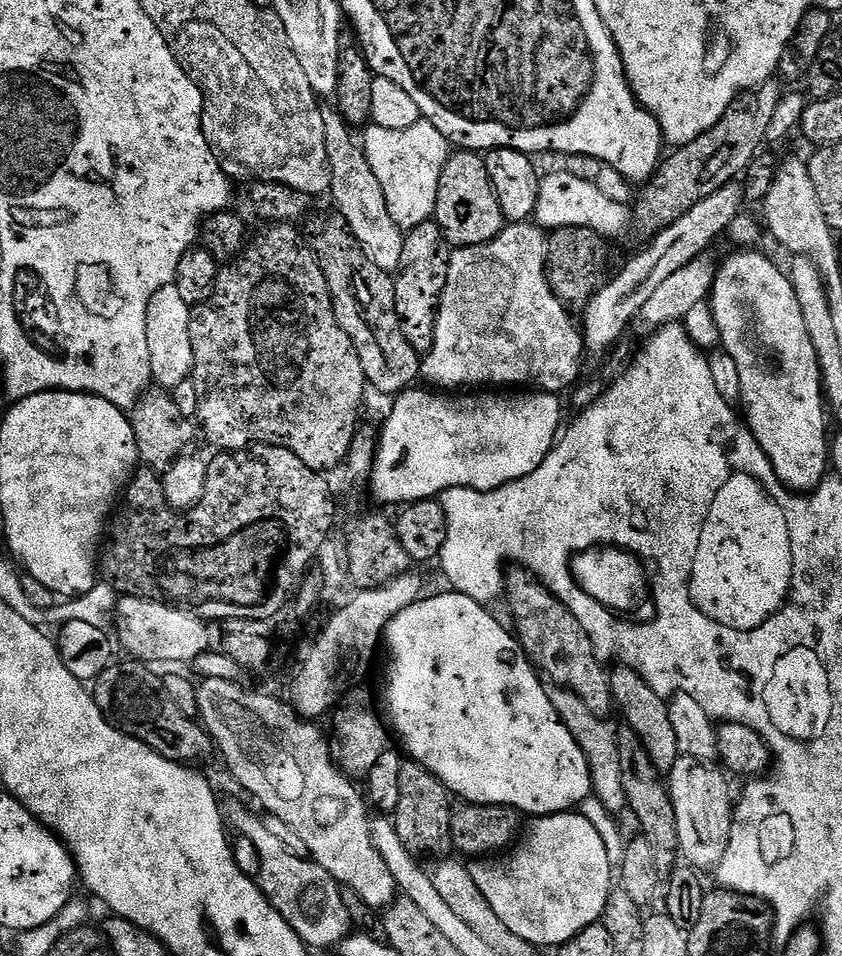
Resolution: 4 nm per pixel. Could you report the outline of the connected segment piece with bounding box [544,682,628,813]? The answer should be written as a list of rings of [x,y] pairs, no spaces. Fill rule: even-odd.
[[[548,682],[544,684],[546,694],[550,698],[550,706],[559,714],[560,721],[574,734],[574,742],[586,754],[586,762],[590,766],[590,778],[592,779],[592,796],[608,812],[624,812],[628,807],[626,802],[626,790],[622,786],[622,758],[616,741],[617,729],[611,728],[605,717],[594,714],[586,702],[574,694],[574,690],[563,688],[557,684]]]

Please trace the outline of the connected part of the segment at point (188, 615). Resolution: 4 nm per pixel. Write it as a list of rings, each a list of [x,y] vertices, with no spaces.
[[[120,596],[114,605],[114,624],[116,620],[115,639],[128,651],[129,657],[140,662],[153,662],[152,660],[186,660],[193,662],[195,658],[209,651],[212,636],[208,628],[199,620],[199,615],[185,610],[180,606],[159,604],[157,600],[143,600],[140,596]]]

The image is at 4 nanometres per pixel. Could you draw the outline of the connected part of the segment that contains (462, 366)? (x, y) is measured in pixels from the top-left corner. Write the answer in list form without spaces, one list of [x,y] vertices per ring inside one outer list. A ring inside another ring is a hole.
[[[532,222],[508,224],[490,242],[455,249],[448,257],[446,290],[436,313],[436,341],[421,359],[421,377],[436,390],[476,390],[479,384],[529,384],[532,390],[567,393],[577,383],[575,372],[580,363],[586,360],[584,338],[581,329],[572,325],[564,301],[548,285],[547,266],[548,241]]]

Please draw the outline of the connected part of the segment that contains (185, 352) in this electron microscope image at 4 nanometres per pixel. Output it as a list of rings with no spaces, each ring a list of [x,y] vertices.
[[[175,283],[162,286],[148,300],[146,310],[146,346],[150,346],[150,370],[152,384],[171,390],[189,380],[194,367],[194,346],[190,346],[190,322],[192,308],[178,294]]]

